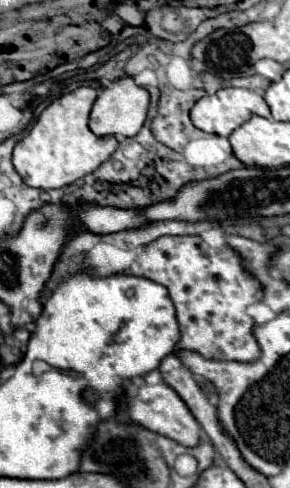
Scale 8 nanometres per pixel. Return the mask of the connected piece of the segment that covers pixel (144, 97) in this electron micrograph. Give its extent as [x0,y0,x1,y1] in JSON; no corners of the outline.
[90,77,150,137]

